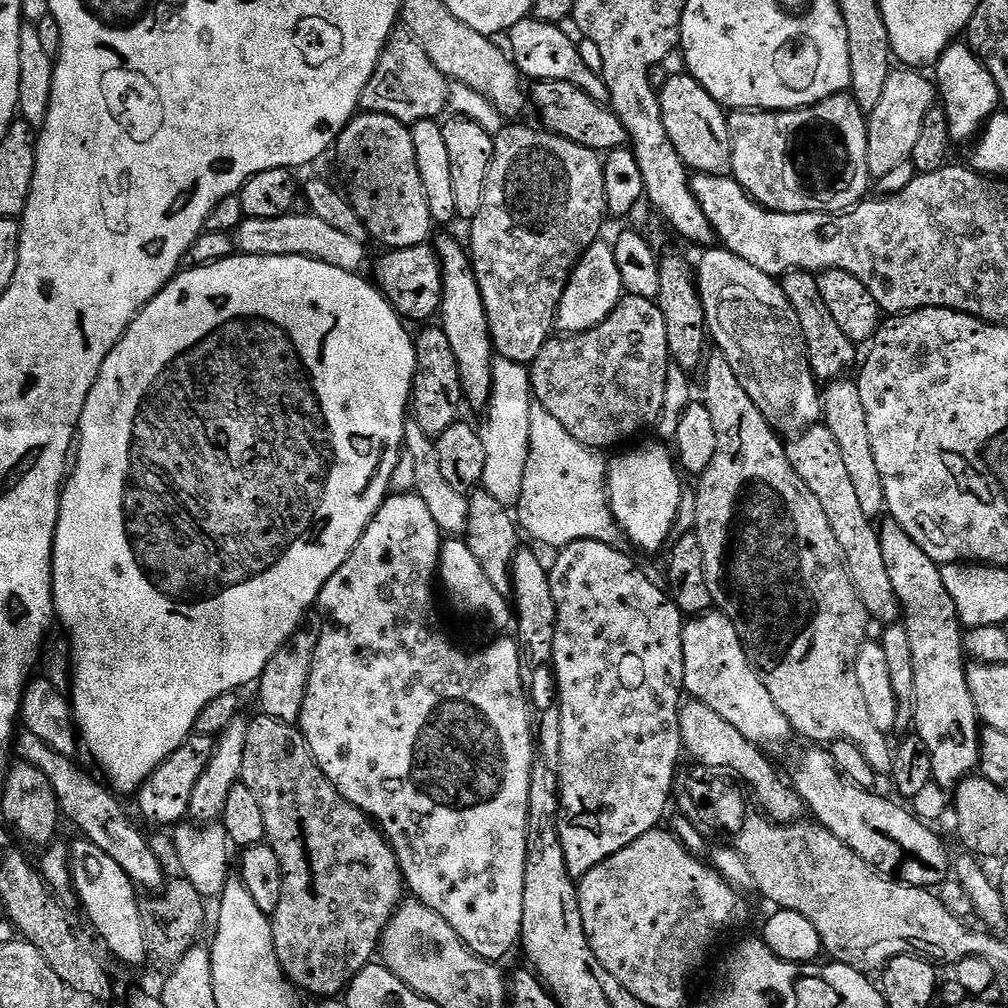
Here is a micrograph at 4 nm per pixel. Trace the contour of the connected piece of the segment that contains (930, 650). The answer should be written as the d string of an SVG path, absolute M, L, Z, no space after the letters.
M888 518L884 522L878 528L882 559L886 562L890 582L894 582L894 594L900 599L902 623L906 634L910 634L910 650L914 653L914 732L930 752L933 781L945 790L952 790L980 766L982 725L976 715L974 698L970 698L964 632L956 619L954 598L950 598L950 590L946 590L946 582L942 582L941 565L910 538L896 520Z

